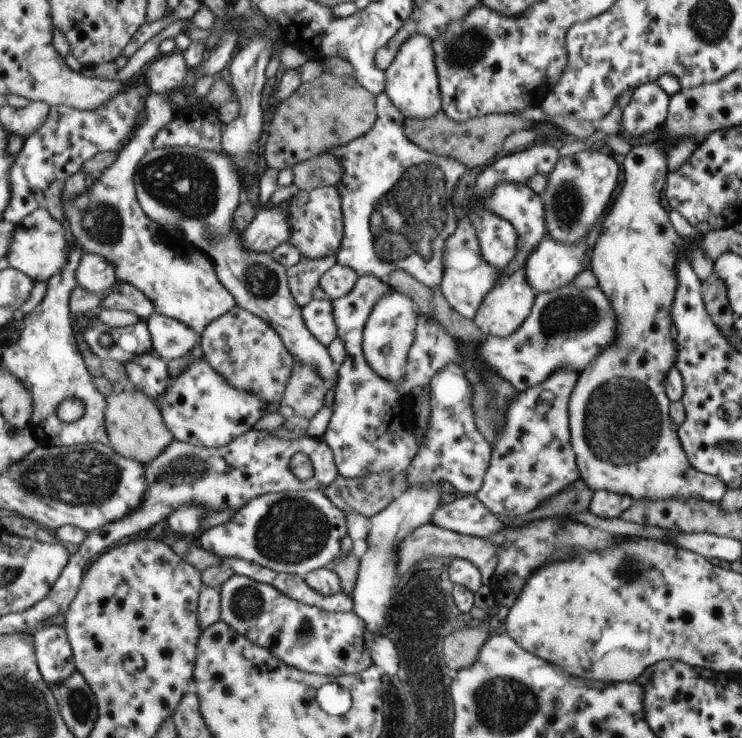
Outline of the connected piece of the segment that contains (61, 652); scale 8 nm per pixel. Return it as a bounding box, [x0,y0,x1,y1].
[34,626,79,687]

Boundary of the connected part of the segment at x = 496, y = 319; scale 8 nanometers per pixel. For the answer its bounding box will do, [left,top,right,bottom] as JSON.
[474,268,537,338]

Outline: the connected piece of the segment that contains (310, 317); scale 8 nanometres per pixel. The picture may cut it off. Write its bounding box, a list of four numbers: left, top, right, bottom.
[304,299,340,346]

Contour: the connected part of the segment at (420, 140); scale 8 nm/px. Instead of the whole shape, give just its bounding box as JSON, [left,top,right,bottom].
[404,111,533,168]

